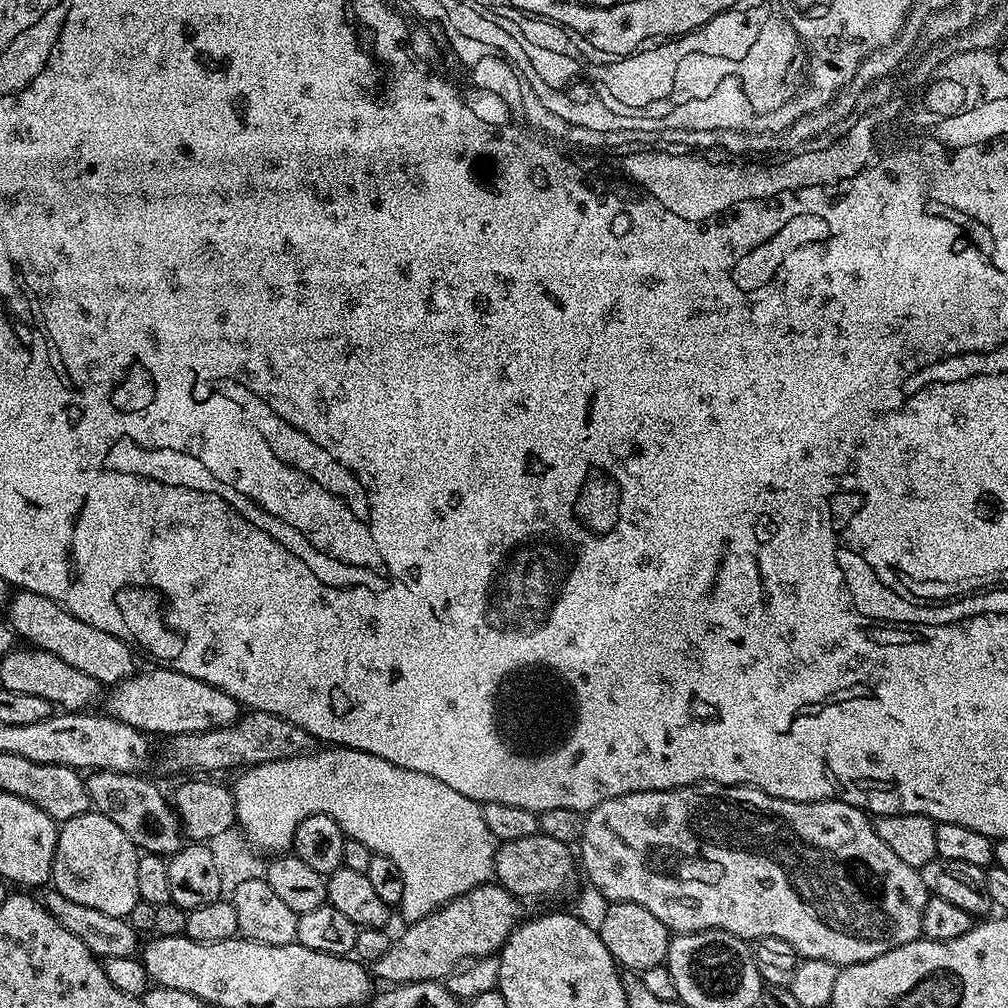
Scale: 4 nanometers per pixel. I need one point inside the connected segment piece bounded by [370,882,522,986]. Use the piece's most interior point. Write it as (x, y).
(477, 924)

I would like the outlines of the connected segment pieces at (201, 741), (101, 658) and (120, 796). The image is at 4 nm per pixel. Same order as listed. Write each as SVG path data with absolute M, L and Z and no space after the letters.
M248 710L235 720L229 728L215 728L205 732L187 732L181 736L167 737L161 752L160 764L168 772L188 772L184 774L216 774L227 768L243 770L256 764L275 760L289 760L291 756L302 756L313 747L314 737L306 730L294 726L281 716L269 712Z
M23 590L13 591L6 611L8 625L15 630L21 641L50 654L58 654L62 662L90 674L90 678L98 678L100 684L121 684L127 676L137 671L138 665L132 657L133 649L126 641L120 640L114 634L106 634L106 630L98 630L98 626L90 626L90 622L82 622L61 604L42 594Z
M92 770L87 773L86 783L92 808L110 818L141 853L155 852L157 856L167 858L182 847L182 825L175 807L169 797L167 800L160 793L159 786L151 784L144 774Z

